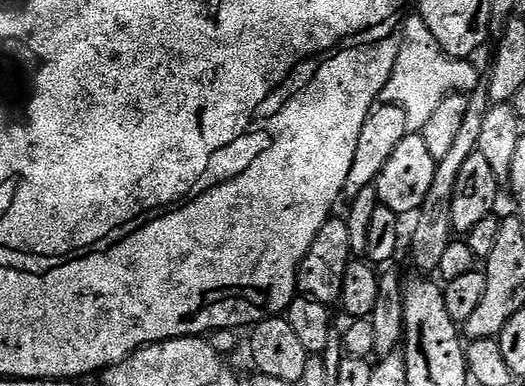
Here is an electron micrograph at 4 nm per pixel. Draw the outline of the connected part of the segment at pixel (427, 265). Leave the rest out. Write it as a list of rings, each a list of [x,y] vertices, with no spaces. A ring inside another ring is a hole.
[[[477,88],[471,91],[466,108],[466,120],[462,120],[462,129],[454,139],[454,144],[436,163],[434,172],[434,184],[430,184],[430,192],[426,196],[423,206],[415,215],[416,227],[412,230],[412,262],[417,266],[419,273],[424,276],[432,276],[440,269],[442,252],[446,252],[449,242],[453,241],[454,231],[450,220],[450,200],[454,180],[458,178],[458,171],[462,164],[466,164],[466,156],[477,153],[478,132],[482,128],[482,120],[486,116],[490,103],[488,95],[483,89]]]

